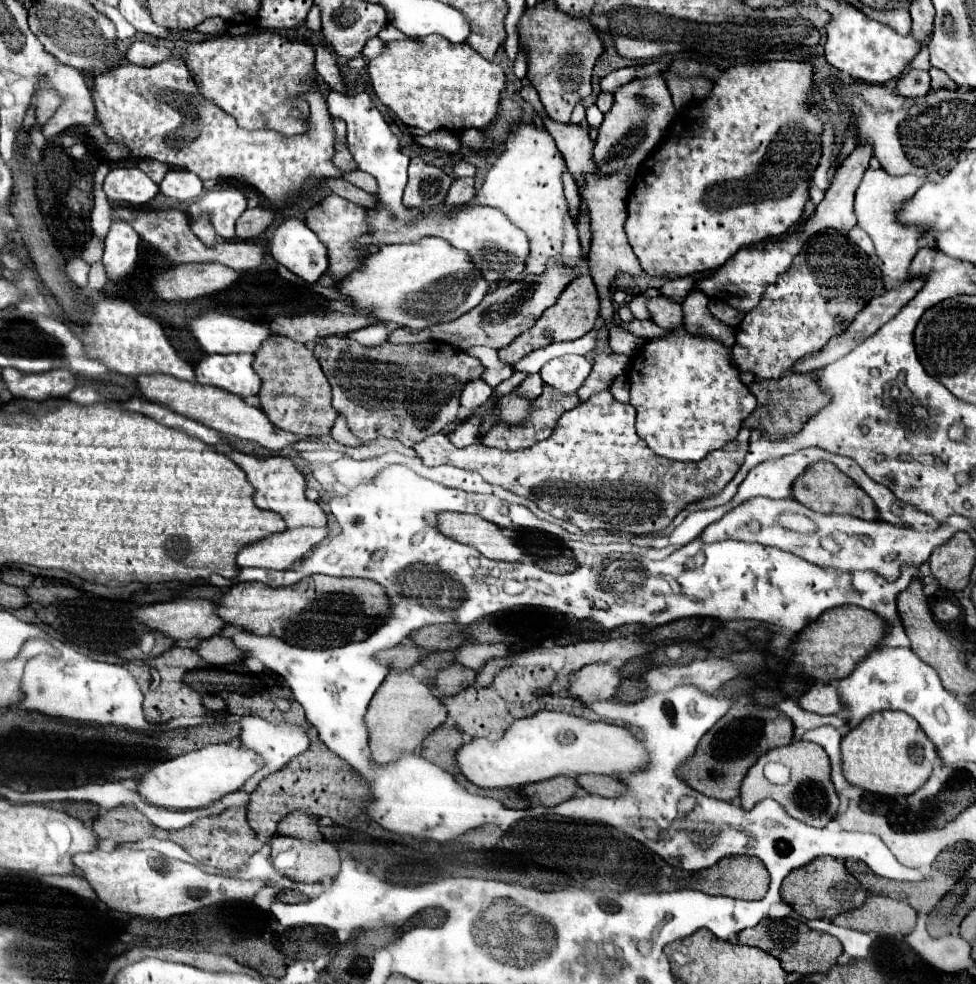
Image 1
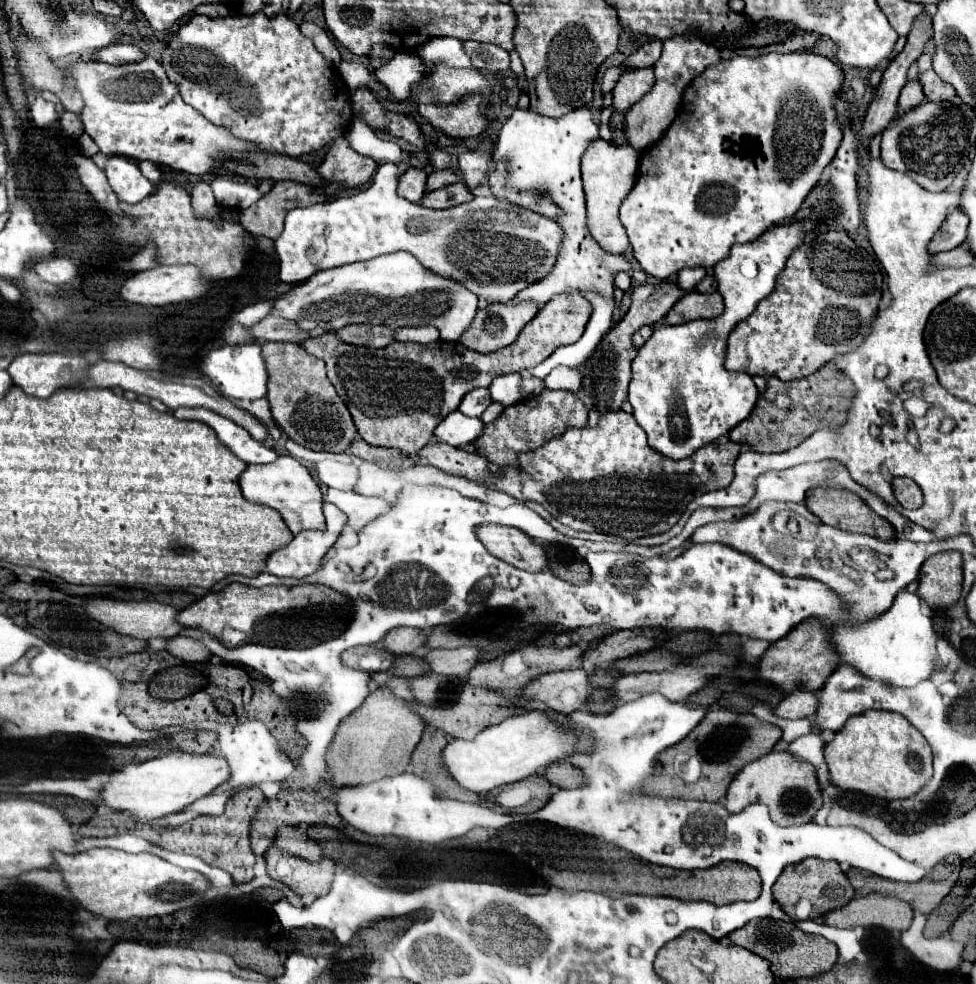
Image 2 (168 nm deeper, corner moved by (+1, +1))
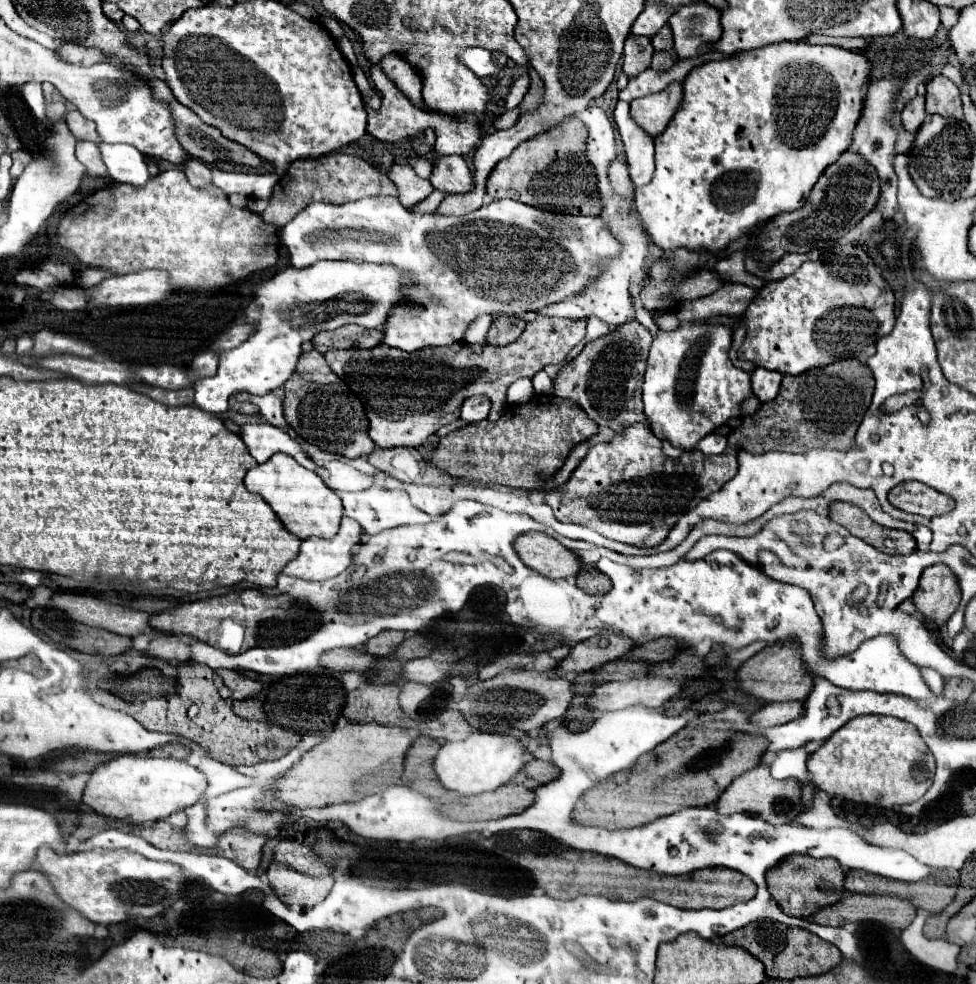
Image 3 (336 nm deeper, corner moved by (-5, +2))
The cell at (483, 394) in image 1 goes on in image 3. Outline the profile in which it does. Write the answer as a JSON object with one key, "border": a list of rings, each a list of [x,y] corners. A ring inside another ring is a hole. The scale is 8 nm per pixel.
{"border":[[[474,395],[462,403],[460,419],[466,423],[478,423],[488,417],[488,411],[490,411],[490,401],[482,395]]]}

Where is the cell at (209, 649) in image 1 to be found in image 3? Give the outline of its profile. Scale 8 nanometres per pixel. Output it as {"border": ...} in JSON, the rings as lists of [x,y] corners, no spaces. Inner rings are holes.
{"border":[[[160,633],[150,641],[144,655],[154,657],[154,659],[162,659],[162,661],[186,663],[186,661],[190,661],[190,647],[186,643],[180,643],[174,635]]]}

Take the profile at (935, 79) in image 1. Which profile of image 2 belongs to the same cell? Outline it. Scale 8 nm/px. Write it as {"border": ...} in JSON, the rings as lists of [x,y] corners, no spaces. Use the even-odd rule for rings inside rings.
{"border":[[[928,70],[920,76],[920,82],[924,86],[924,94],[926,94],[926,100],[932,100],[932,102],[940,102],[940,100],[952,100],[956,96],[956,90],[942,82],[940,76],[934,72],[934,70]]]}

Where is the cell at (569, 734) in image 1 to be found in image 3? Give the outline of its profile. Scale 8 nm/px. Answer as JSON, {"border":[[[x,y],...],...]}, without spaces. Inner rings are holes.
{"border":[[[472,733],[464,741],[444,743],[434,759],[434,771],[440,783],[460,795],[478,795],[484,791],[494,791],[510,781],[524,763],[530,759],[526,749],[510,735],[500,733]]]}

